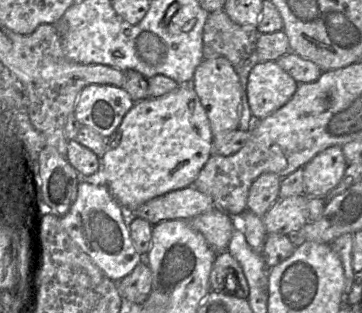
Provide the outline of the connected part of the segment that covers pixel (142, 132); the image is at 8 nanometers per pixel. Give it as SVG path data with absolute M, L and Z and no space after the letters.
M180 84L159 98L135 102L113 135L106 139L101 167L109 192L123 207L128 227L133 211L140 205L168 192L193 186L213 153L211 126L191 84Z

